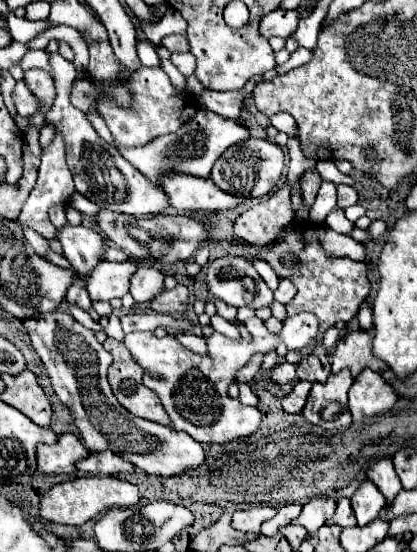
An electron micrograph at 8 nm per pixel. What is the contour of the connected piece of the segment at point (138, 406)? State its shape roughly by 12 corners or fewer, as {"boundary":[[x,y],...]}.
{"boundary":[[107,338],[113,354],[109,384],[133,416],[169,426],[155,392],[143,386],[143,368],[123,342]]}

